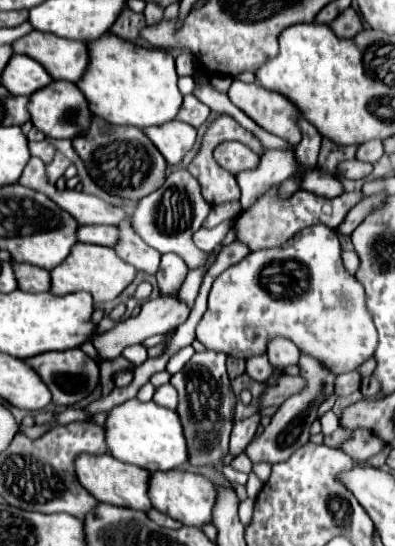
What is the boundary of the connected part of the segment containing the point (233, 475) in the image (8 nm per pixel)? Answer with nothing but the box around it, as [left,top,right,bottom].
[221,465,247,485]

